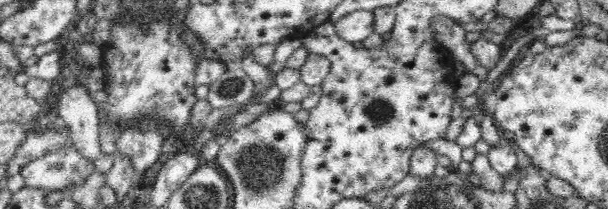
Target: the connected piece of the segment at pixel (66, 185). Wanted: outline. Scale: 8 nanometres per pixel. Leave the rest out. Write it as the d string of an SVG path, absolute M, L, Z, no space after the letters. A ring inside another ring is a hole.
M70 140L71 144L60 151L50 152L48 155L42 156L29 164L26 164L21 170L21 176L25 179L26 188L40 188L41 190L46 190L47 193L51 192L68 192L76 186L82 186L86 182L86 178L90 176L94 171L96 171L95 163L90 163L86 161L78 150L74 149L74 144Z

